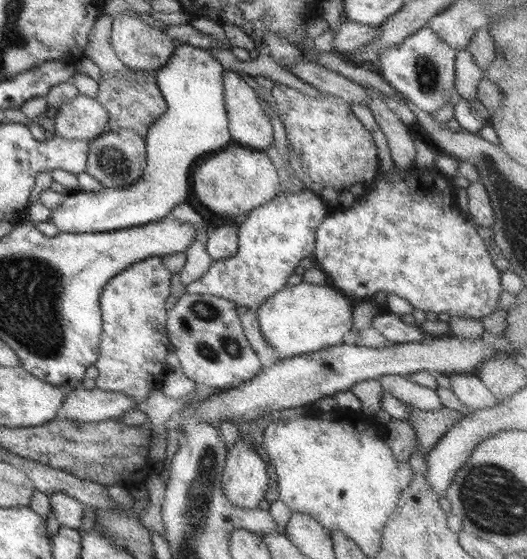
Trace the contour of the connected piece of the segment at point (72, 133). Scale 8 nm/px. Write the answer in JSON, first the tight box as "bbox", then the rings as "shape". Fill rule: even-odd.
{"bbox":[55,94,109,141],"shape":[[[77,94],[56,109],[55,136],[69,140],[91,141],[109,132],[108,111],[96,100]]]}

